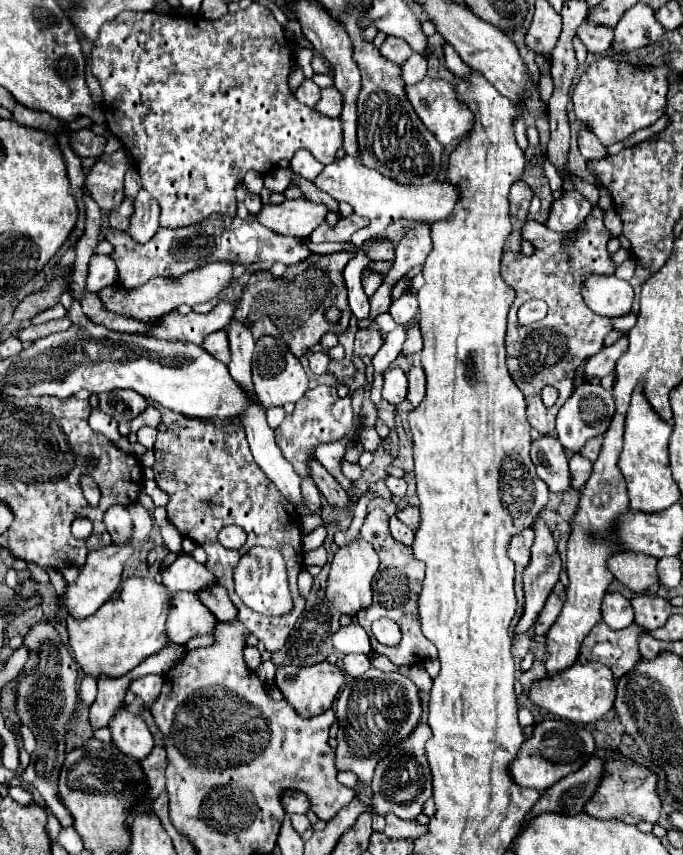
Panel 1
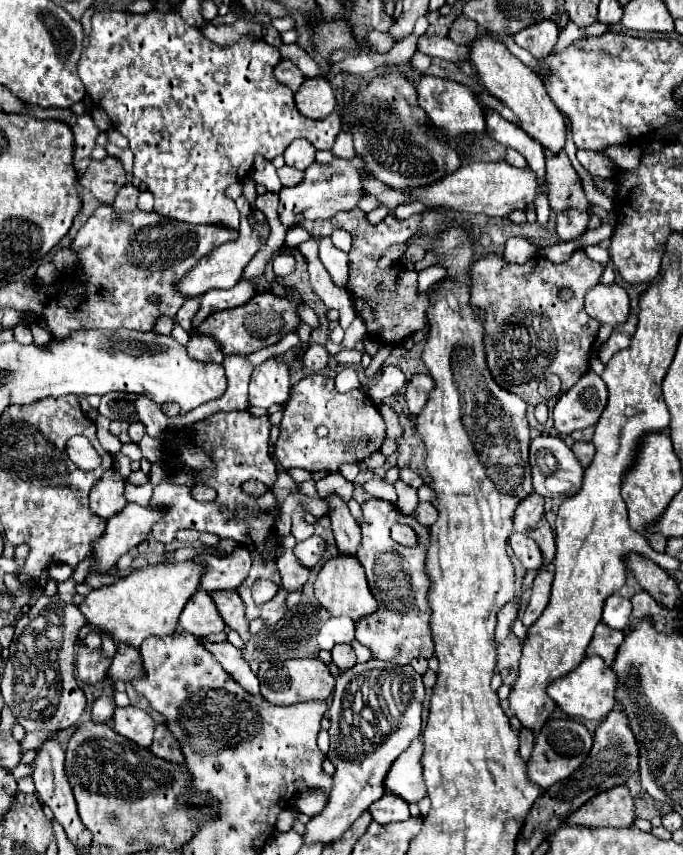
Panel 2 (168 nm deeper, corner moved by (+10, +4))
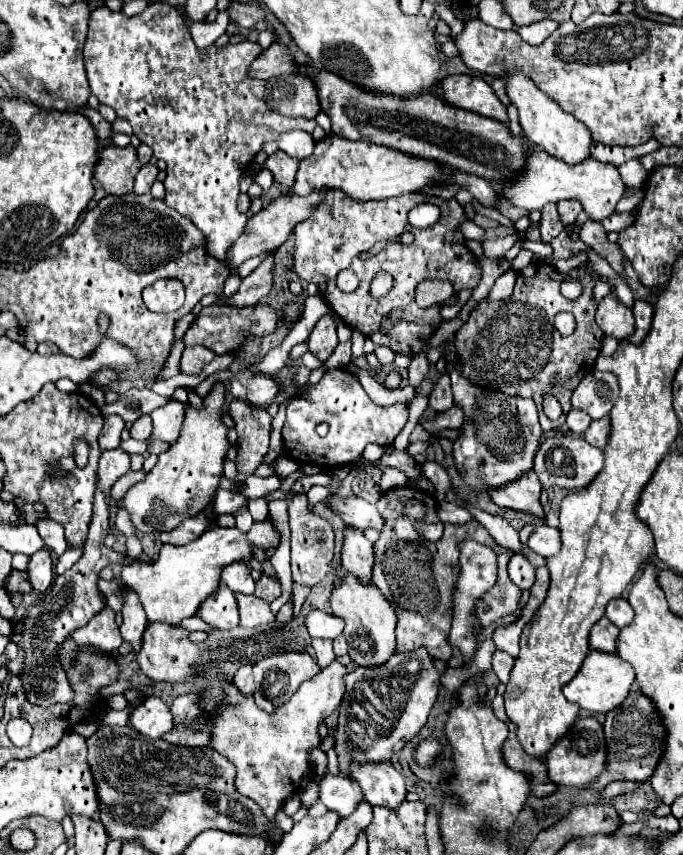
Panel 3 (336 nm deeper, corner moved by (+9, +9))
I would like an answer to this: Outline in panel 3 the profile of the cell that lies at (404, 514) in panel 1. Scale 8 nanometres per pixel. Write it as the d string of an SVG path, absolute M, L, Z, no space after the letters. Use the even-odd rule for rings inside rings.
M439 502L437 516L439 516L441 522L453 522L453 524L463 524L463 522L473 518L465 508L451 504L451 502Z

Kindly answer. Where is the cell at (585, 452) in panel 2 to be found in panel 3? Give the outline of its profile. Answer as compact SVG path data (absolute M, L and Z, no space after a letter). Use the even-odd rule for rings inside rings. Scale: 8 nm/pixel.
M609 416L605 418L599 418L599 420L593 420L589 430L583 434L583 438L593 444L595 448L605 448L607 444L607 438L609 438Z

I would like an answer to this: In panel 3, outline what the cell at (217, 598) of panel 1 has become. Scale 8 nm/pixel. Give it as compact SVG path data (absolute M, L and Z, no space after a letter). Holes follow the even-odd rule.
M235 594L237 604L239 604L239 616L241 616L241 626L243 628L253 628L259 624L271 624L275 616L269 610L269 604L263 602L257 596L245 596L245 594Z

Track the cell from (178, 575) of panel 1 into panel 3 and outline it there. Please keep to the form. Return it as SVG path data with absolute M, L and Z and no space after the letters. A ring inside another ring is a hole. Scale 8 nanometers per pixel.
M237 562L237 564L225 566L223 572L221 572L221 582L229 590L241 592L241 594L253 594L253 590L255 590L255 582L251 578L249 564L245 564L245 562Z

